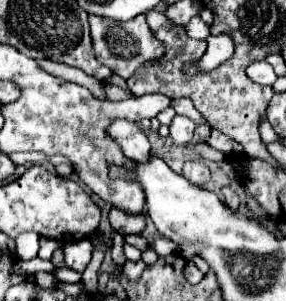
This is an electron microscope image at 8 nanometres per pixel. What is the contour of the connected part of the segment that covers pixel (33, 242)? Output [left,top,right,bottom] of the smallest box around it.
[16,232,40,259]

